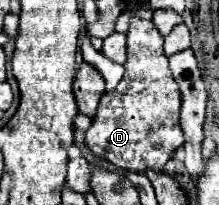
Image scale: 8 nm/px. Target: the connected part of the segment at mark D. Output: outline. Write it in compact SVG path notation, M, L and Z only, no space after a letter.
M137 16L131 18L131 26L127 32L127 62L125 62L125 76L117 84L115 90L105 92L99 110L93 118L89 132L85 132L85 144L95 154L111 162L121 170L135 170L143 172L147 166L153 170L163 170L165 164L171 160L173 152L185 144L183 130L179 126L181 114L181 92L171 74L169 58L163 52L163 36L149 20L139 20Z

